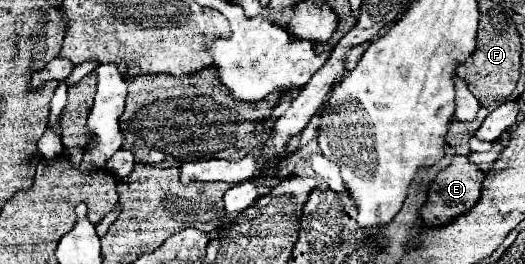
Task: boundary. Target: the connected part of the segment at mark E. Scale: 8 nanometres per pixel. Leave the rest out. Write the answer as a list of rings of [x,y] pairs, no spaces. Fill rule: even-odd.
[[[454,156],[452,164],[438,172],[438,178],[430,184],[426,204],[420,208],[420,218],[426,226],[442,226],[448,224],[452,218],[468,212],[472,204],[480,198],[480,182],[484,178],[484,172],[472,164],[466,156]]]

